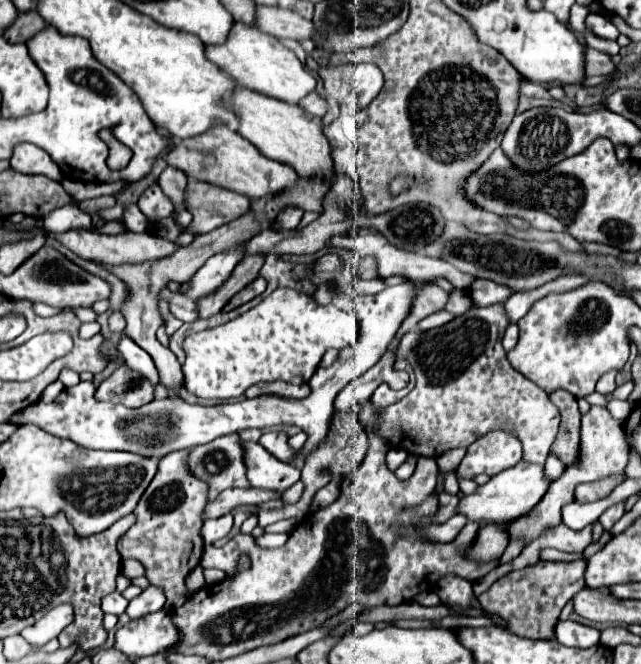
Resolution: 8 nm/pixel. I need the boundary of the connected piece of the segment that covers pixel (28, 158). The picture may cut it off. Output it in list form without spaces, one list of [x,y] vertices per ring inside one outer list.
[[[29,142],[17,144],[13,148],[13,156],[9,160],[11,168],[21,174],[43,174],[53,180],[61,180],[61,170],[51,160],[51,156],[41,150],[39,146],[33,146]]]

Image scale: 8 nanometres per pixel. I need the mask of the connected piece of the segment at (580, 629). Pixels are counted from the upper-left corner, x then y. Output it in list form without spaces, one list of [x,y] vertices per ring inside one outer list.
[[[559,620],[555,626],[555,638],[565,646],[589,648],[599,644],[599,630],[573,620]]]

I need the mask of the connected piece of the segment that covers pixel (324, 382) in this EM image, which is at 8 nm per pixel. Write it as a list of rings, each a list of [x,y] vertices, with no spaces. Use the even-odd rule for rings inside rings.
[[[407,280],[405,284],[385,288],[375,296],[355,296],[353,312],[359,324],[359,338],[353,346],[343,348],[337,362],[329,368],[319,368],[311,378],[311,394],[301,400],[281,398],[281,396],[257,396],[251,400],[241,400],[235,404],[219,404],[211,408],[193,406],[185,400],[153,400],[141,408],[125,408],[111,402],[97,402],[93,392],[95,386],[91,382],[79,382],[73,388],[65,388],[55,402],[35,402],[25,410],[19,410],[9,418],[9,424],[35,424],[47,430],[53,436],[67,438],[85,448],[95,450],[127,450],[145,456],[165,456],[173,450],[195,448],[199,444],[207,444],[217,436],[239,432],[245,428],[271,428],[279,424],[295,424],[299,426],[308,439],[295,455],[293,466],[301,470],[305,466],[305,458],[317,450],[317,444],[327,438],[329,420],[333,416],[333,400],[335,396],[357,376],[365,374],[371,366],[381,360],[381,354],[393,342],[397,330],[401,328],[403,318],[409,316],[409,302],[413,302],[413,290],[417,290],[421,282]]]

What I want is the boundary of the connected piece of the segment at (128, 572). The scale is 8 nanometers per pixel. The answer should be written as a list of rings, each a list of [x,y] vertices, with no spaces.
[[[123,560],[123,574],[133,580],[139,576],[145,576],[145,570],[137,560]]]

